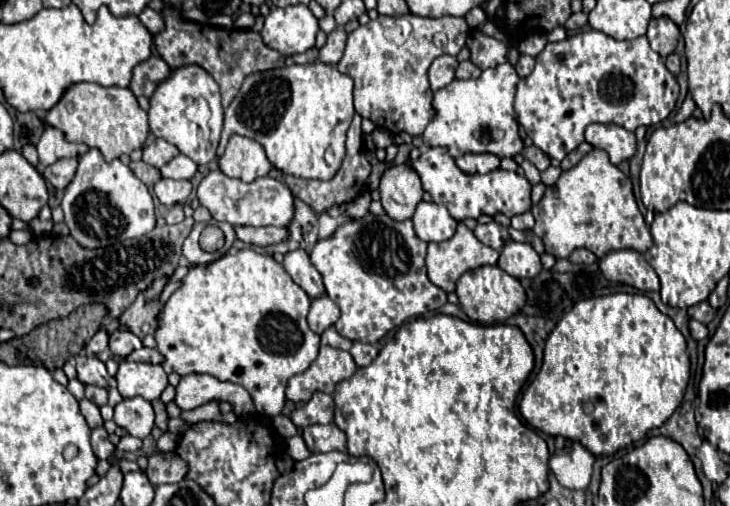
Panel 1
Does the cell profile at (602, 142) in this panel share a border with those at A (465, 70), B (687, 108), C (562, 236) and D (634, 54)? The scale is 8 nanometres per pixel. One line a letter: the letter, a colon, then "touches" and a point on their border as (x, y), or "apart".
A: apart
B: apart
C: touches (607, 155)
D: touches (606, 122)

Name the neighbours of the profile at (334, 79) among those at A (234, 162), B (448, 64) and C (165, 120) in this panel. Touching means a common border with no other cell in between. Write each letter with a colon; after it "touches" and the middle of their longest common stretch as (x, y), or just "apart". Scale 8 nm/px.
A: touches (253, 140)
B: apart
C: touches (222, 120)

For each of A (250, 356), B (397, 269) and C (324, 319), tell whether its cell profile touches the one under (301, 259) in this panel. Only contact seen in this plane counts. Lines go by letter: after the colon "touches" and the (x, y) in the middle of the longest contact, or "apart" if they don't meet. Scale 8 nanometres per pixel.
A: touches (295, 282)
B: touches (317, 272)
C: touches (318, 296)

